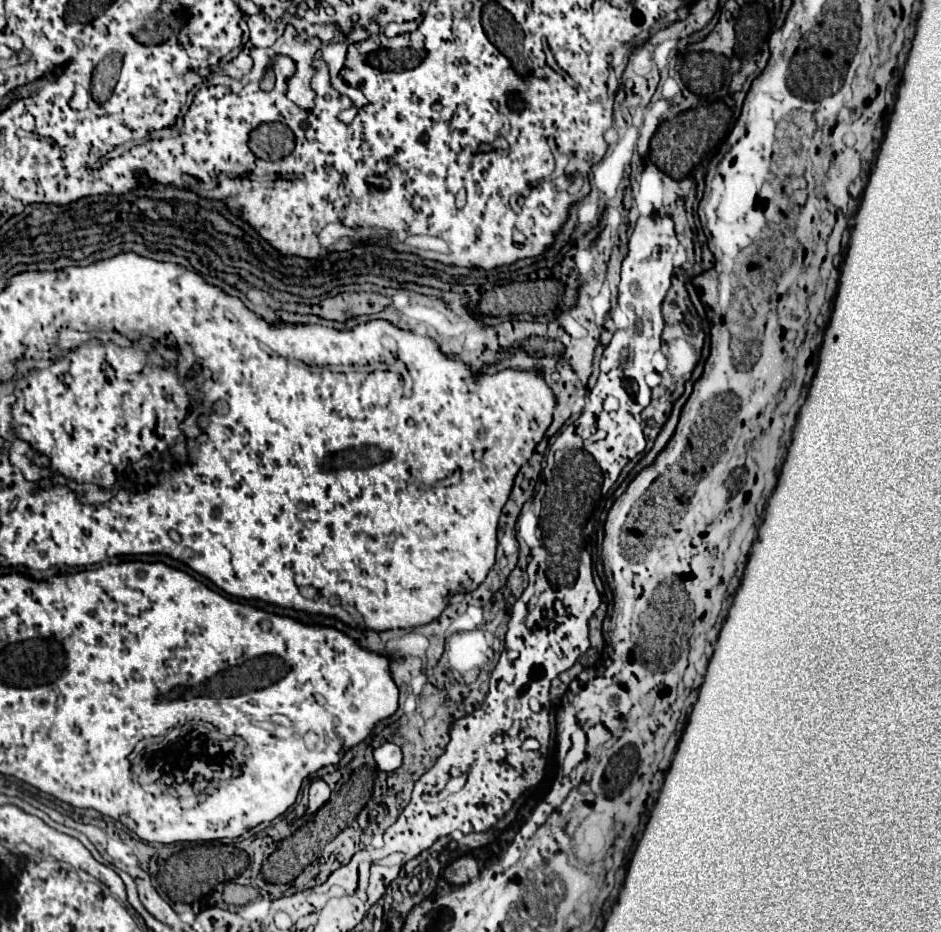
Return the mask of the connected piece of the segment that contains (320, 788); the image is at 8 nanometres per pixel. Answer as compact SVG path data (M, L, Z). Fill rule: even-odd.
M313 780L311 788L309 788L309 810L307 814L315 814L327 800L329 800L329 786L323 780Z

